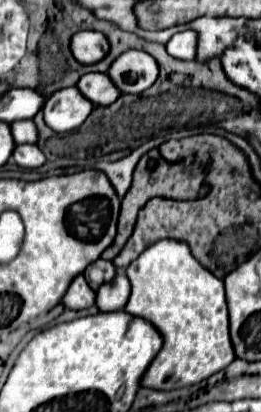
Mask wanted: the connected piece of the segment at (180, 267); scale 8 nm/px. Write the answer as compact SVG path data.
M158 241L126 267L130 299L124 307L132 317L150 321L164 343L140 379L140 387L170 391L196 385L234 361L228 333L224 285L202 269L182 241Z

